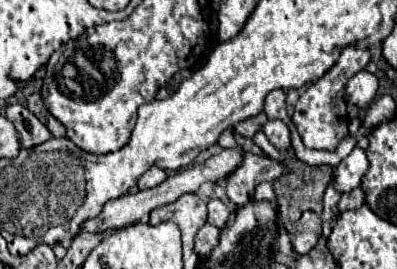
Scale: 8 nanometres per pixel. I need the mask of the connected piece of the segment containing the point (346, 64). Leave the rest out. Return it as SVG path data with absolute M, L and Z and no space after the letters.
M346 46L342 50L338 62L320 80L312 82L310 88L298 98L292 120L300 132L300 138L306 148L334 152L338 148L338 144L348 136L348 114L346 114L346 104L344 104L344 86L356 72L360 72L368 66L370 58L372 56L370 56L368 48Z

